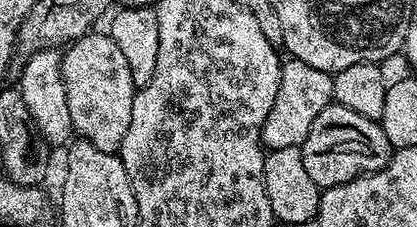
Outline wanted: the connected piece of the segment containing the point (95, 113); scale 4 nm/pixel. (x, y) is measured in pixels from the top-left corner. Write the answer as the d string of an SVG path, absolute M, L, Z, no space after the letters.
M87 33L76 42L68 43L61 58L61 75L74 131L84 141L95 144L95 148L117 154L123 136L127 136L127 124L131 124L135 87L131 68L127 68L127 58L119 52L119 44L115 44L108 33L97 33Z

